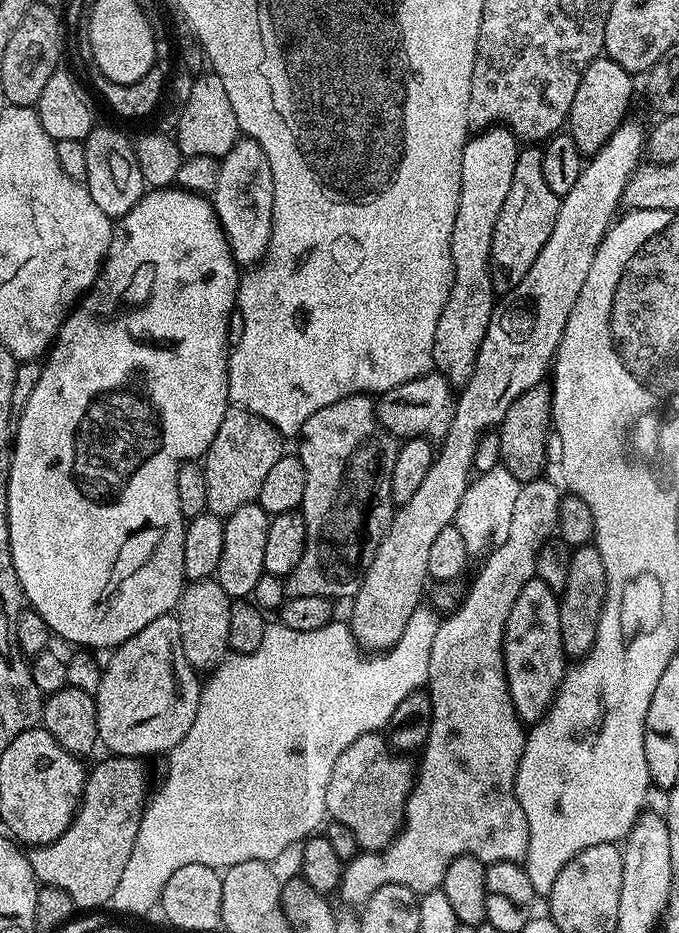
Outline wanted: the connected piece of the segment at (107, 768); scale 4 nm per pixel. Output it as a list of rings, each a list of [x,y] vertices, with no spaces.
[[[109,755],[108,760],[100,760],[93,768],[87,773],[84,782],[84,794],[80,797],[80,807],[76,810],[76,816],[72,819],[72,824],[66,829],[62,835],[52,844],[41,844],[33,847],[30,852],[30,859],[32,861],[32,869],[36,875],[37,881],[41,885],[49,888],[61,888],[66,890],[66,894],[70,894],[73,905],[77,909],[80,908],[100,908],[109,903],[114,894],[114,890],[118,887],[118,882],[122,879],[122,870],[126,870],[126,862],[130,859],[130,850],[134,850],[134,838],[138,838],[138,826],[140,825],[140,817],[142,809],[146,804],[146,797],[148,792],[148,772],[144,769],[145,761],[134,756],[114,756]]]

